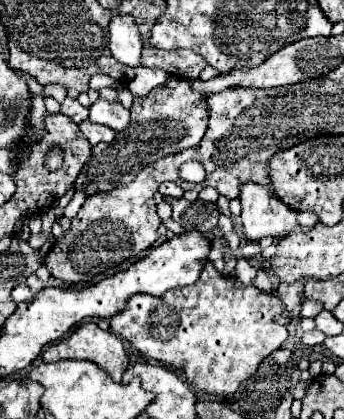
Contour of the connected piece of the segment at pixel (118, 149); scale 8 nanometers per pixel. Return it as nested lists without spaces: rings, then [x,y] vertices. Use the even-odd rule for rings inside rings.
[[[173,78],[167,84],[153,88],[145,98],[135,96],[129,128],[117,132],[113,142],[99,142],[93,146],[89,162],[85,162],[81,174],[77,176],[75,190],[85,190],[87,196],[93,196],[99,194],[99,190],[111,192],[119,186],[131,184],[145,166],[157,162],[159,158],[197,146],[207,130],[207,118],[205,96],[193,94],[193,90],[189,90],[189,80],[185,78]]]

